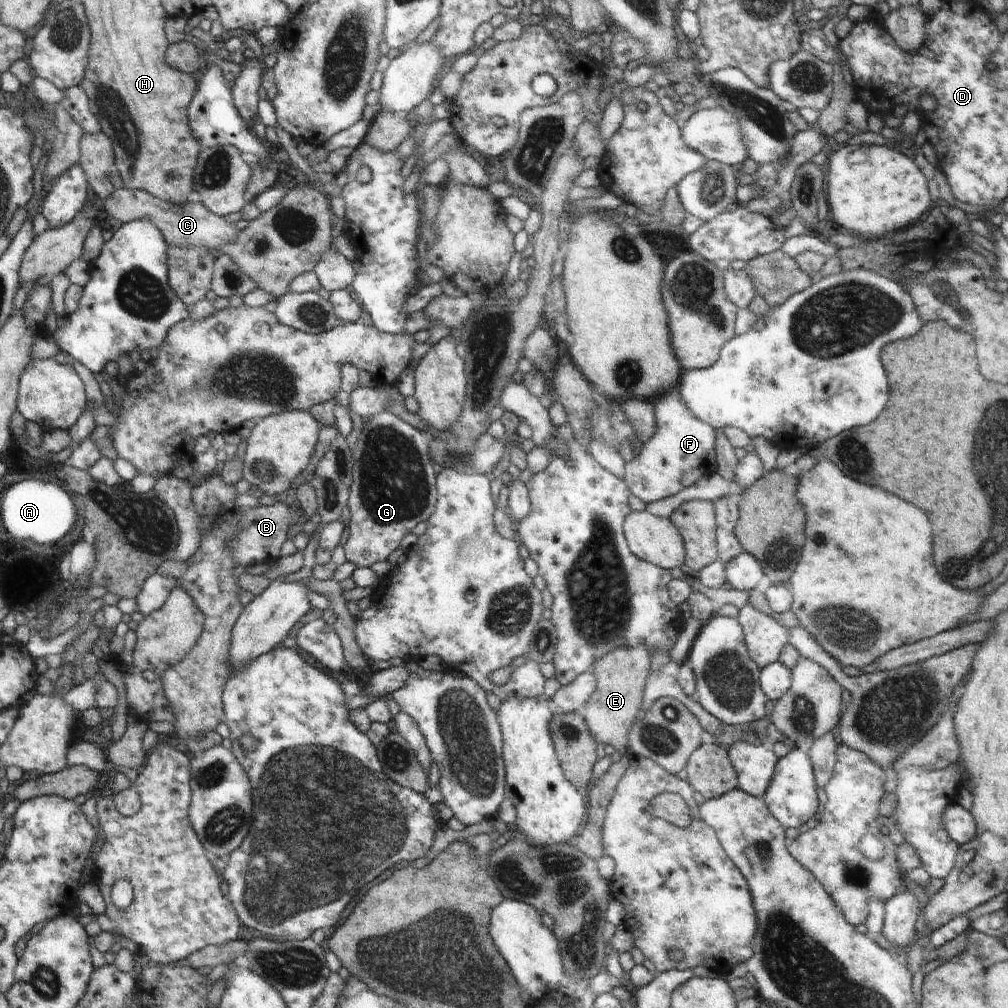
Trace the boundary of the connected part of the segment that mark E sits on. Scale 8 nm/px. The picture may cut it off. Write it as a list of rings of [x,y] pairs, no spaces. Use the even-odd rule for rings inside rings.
[[[636,645],[613,650],[593,666],[592,672],[596,675],[596,690],[581,709],[582,716],[600,744],[612,746],[622,754],[628,750],[629,730],[636,721],[640,702],[644,702],[642,694],[645,694],[645,684],[651,672],[648,648],[646,645]]]

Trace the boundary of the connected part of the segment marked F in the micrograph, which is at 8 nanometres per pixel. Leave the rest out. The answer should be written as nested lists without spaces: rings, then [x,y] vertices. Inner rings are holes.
[[[674,386],[668,392],[654,402],[654,414],[658,418],[655,433],[636,451],[635,459],[625,464],[624,482],[634,496],[646,503],[674,496],[701,477],[719,471],[715,455],[716,429],[691,416],[680,398],[679,387]]]

